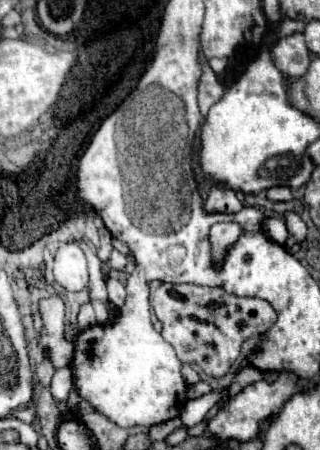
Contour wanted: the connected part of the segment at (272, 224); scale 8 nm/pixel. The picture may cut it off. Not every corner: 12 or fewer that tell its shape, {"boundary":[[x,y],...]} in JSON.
{"boundary":[[266,219],[270,239],[286,243],[284,219]]}

